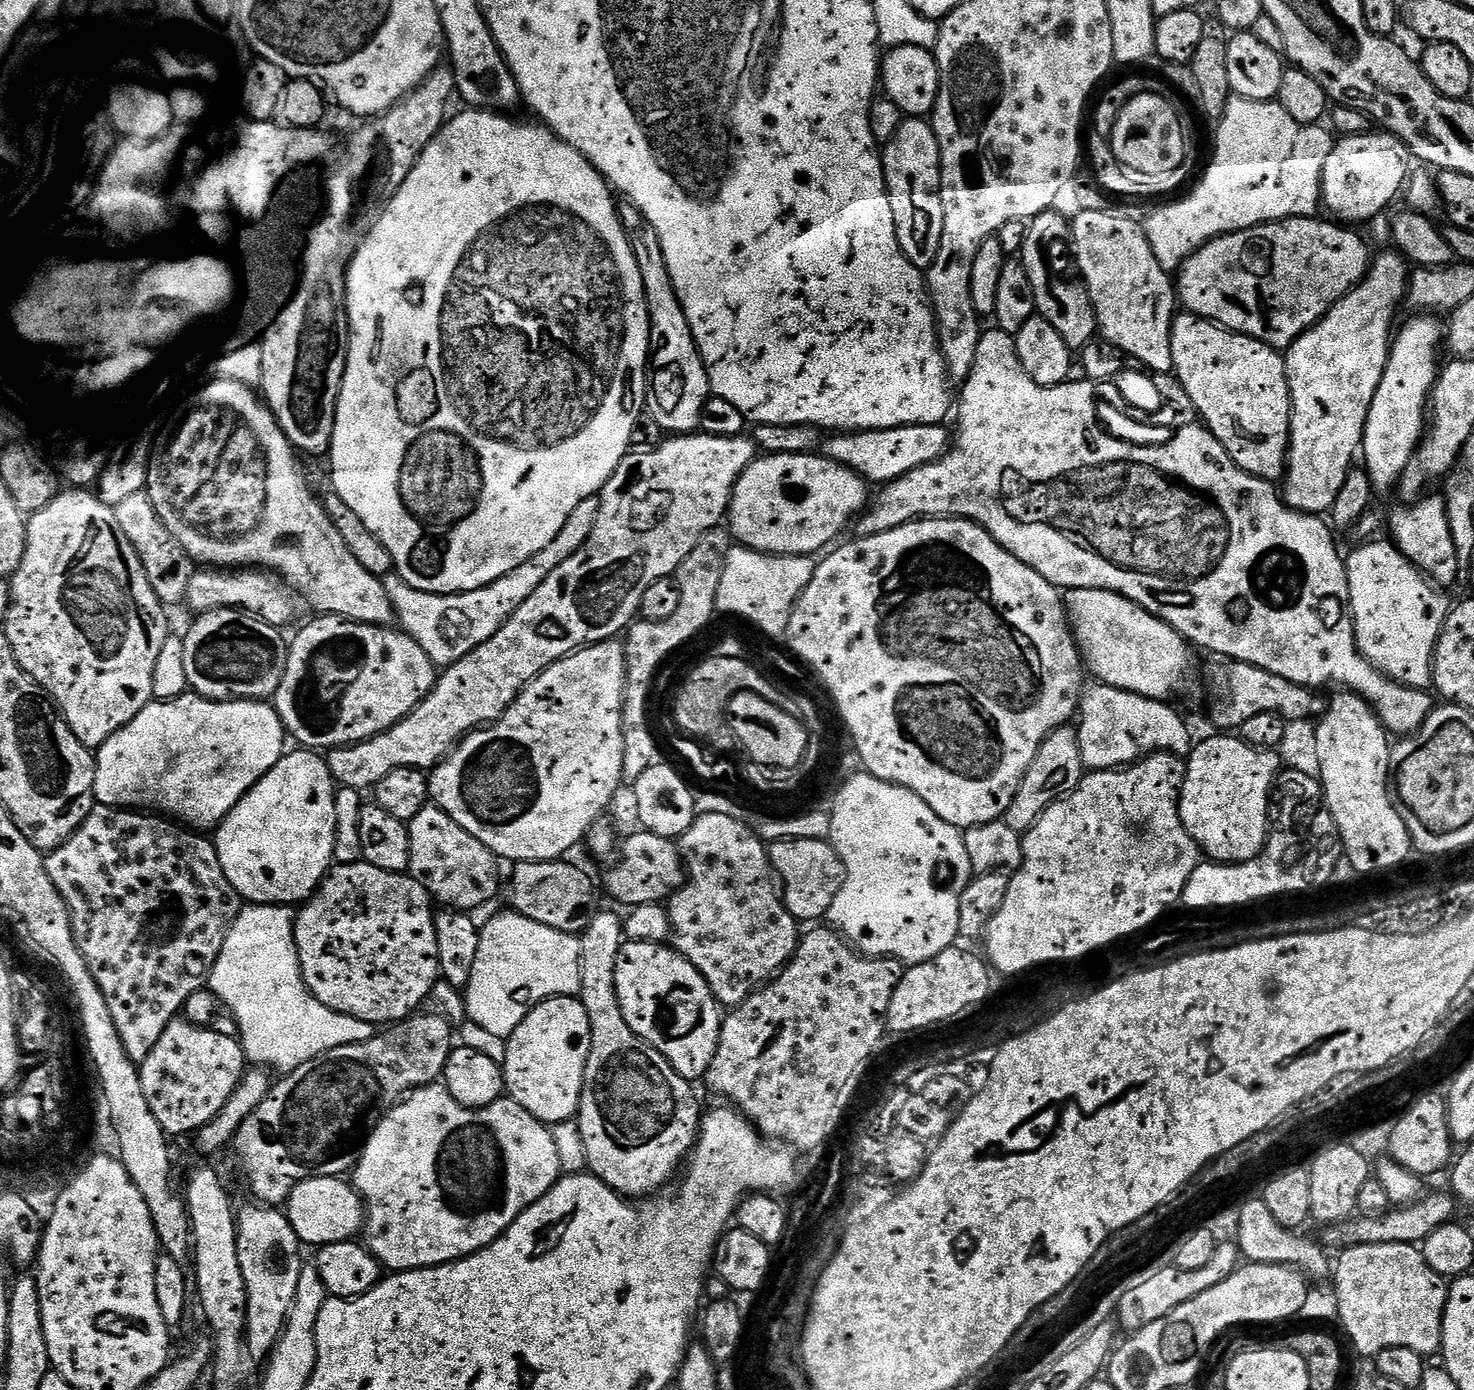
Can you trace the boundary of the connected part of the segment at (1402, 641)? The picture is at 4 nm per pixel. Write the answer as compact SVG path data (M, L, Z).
M1384 540L1364 544L1346 556L1356 645L1373 666L1392 680L1408 688L1427 689L1432 682L1432 655L1450 600L1395 544Z

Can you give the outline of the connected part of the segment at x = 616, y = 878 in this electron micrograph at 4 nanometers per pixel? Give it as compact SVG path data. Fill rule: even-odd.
M636 830L633 836L628 836L625 840L623 837L615 860L616 864L610 865L604 876L604 884L602 880L602 888L618 903L628 904L629 909L643 904L664 904L683 886L686 879L679 843L670 838L662 838L662 834Z

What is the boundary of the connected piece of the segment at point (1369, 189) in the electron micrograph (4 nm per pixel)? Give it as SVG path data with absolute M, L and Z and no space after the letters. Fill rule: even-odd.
M1371 130L1359 136L1341 135L1322 160L1320 195L1323 207L1329 208L1337 221L1360 226L1356 224L1374 219L1399 192L1401 195L1413 168L1412 153L1391 132Z

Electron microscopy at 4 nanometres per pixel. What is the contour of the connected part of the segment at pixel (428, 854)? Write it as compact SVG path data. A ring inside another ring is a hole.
M425 804L414 818L407 821L410 834L410 866L407 875L423 886L433 901L452 910L473 910L488 904L500 888L500 872L496 869L498 857L494 855L474 834L462 830L450 814L435 804Z

